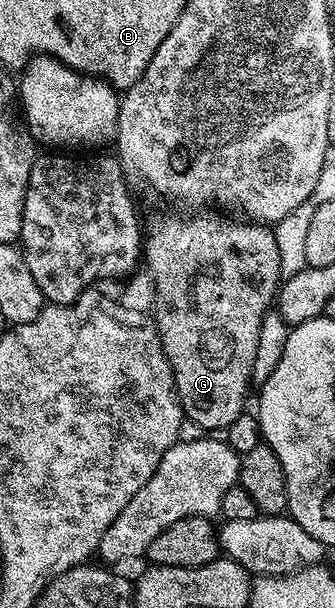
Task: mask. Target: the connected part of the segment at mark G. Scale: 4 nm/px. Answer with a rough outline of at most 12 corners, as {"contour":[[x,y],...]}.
{"contour":[[159,218],[155,326],[186,421],[244,413],[270,225]]}

